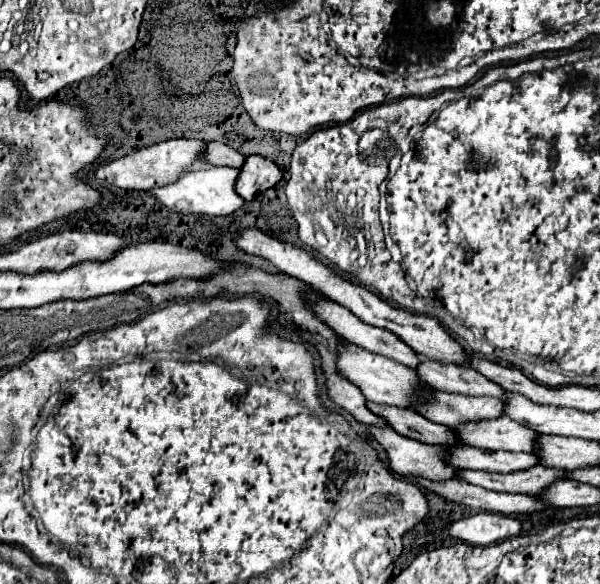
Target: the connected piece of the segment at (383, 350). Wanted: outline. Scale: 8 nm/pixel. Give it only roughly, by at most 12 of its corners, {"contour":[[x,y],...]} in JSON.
{"contour":[[320,300],[314,310],[348,342],[418,368],[420,354],[394,332],[362,322],[342,304]]}

